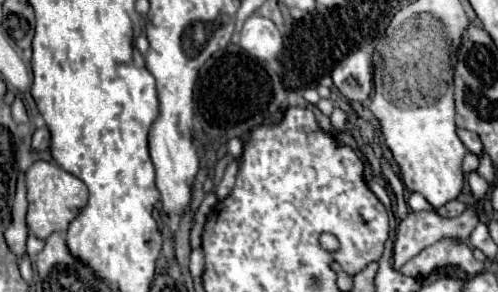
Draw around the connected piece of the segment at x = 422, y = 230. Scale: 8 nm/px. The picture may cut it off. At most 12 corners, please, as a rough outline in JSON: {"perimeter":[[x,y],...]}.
{"perimeter":[[475,207],[459,217],[409,213],[397,225],[393,269],[443,237],[467,239]]}

